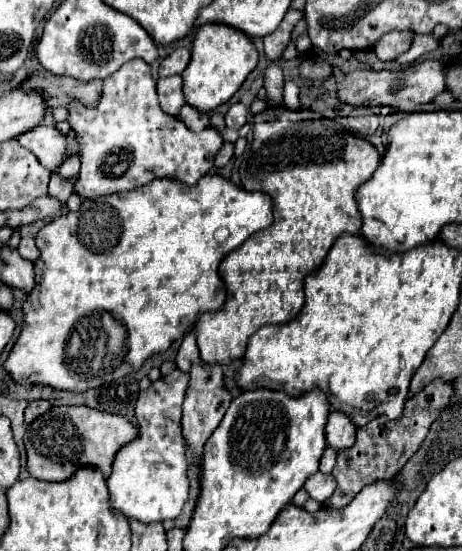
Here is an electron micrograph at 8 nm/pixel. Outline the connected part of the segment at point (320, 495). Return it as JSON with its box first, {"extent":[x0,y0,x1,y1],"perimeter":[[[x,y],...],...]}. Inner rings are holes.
{"extent":[304,471,336,503],"perimeter":[[[318,471],[312,477],[308,477],[308,481],[304,483],[304,489],[308,491],[308,495],[312,499],[322,503],[322,501],[328,501],[328,497],[334,493],[336,479],[332,475],[324,475],[324,473]]]}

